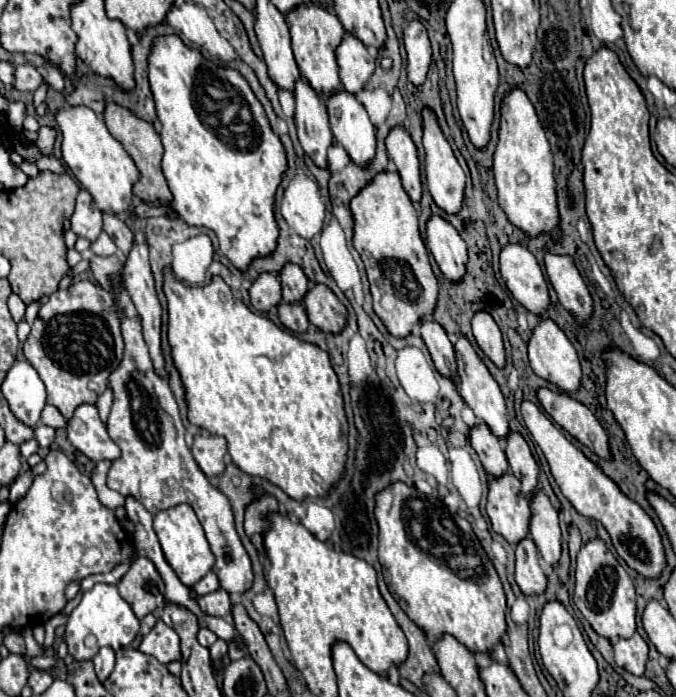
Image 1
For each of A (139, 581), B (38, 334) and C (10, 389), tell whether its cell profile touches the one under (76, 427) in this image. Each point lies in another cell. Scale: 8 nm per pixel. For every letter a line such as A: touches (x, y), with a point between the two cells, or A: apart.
A: apart
B: touches (79, 406)
C: apart

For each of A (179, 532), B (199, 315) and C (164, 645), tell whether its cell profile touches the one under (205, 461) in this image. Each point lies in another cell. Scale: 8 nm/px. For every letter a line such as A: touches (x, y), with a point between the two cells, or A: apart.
A: apart
B: touches (219, 436)
C: apart

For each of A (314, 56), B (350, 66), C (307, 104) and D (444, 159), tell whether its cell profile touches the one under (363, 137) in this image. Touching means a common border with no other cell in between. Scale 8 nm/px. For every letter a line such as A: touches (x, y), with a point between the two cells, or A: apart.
A: touches (333, 92)
B: touches (347, 90)
C: touches (328, 118)
D: apart

